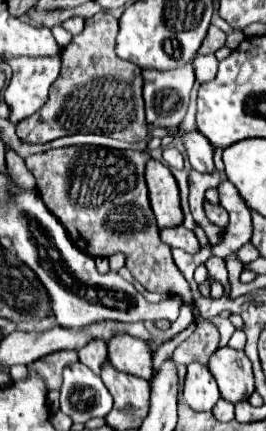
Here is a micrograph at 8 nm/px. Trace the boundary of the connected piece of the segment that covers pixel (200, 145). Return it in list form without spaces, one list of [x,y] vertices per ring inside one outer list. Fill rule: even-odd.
[[[167,126],[165,130],[183,140],[183,146],[187,150],[187,156],[189,156],[193,170],[197,170],[197,172],[213,172],[215,170],[211,142],[207,142],[207,138],[201,132],[195,132],[195,130],[183,132],[177,126]]]

